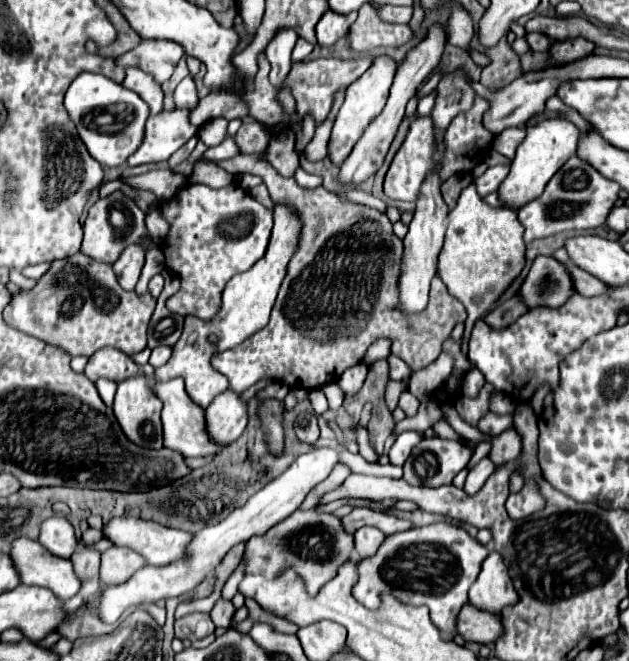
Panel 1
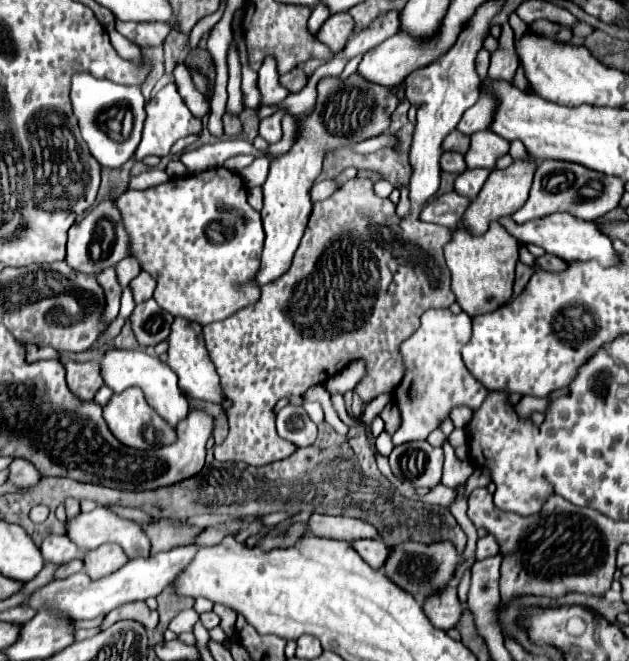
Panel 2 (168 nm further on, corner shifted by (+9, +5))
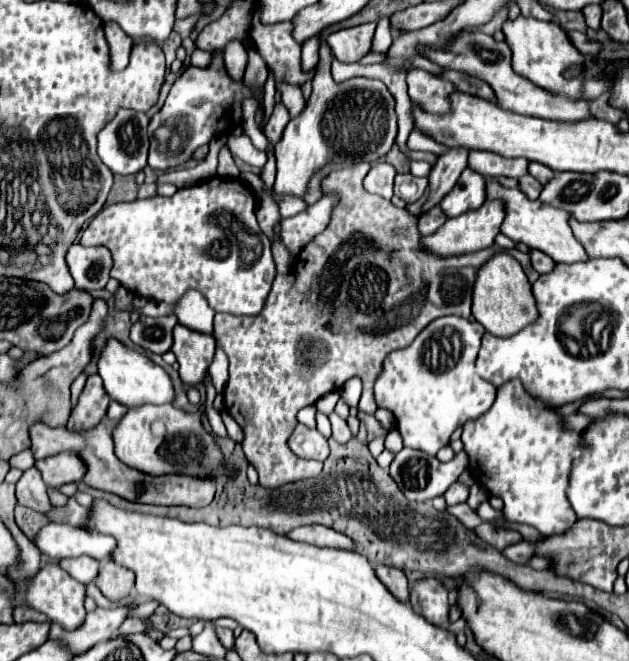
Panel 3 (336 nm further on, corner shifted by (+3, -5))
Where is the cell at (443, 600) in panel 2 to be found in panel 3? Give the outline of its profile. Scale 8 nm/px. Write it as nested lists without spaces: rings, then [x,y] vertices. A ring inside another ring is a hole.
[[[435,578],[417,580],[411,590],[411,606],[417,614],[421,614],[427,622],[435,626],[449,624],[449,598],[447,588]]]

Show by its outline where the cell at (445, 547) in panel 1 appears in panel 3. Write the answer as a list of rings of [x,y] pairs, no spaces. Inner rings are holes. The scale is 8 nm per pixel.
[[[521,540],[517,544],[511,544],[507,546],[503,552],[501,552],[509,562],[515,562],[515,564],[525,564],[533,554],[531,554],[531,546],[527,546],[527,540]]]

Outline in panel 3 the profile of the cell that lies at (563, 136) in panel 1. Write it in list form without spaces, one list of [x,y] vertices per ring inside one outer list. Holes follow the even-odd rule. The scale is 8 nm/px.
[[[487,200],[481,208],[465,212],[457,218],[449,218],[435,234],[425,236],[423,246],[435,254],[467,254],[475,250],[485,250],[495,244],[495,236],[499,234],[499,226],[505,220],[505,204],[503,200]]]

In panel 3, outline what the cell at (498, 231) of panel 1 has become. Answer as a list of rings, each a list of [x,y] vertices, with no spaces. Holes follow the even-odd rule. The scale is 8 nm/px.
[[[497,252],[493,254],[479,270],[473,284],[473,316],[485,330],[493,336],[511,336],[523,326],[535,320],[535,302],[531,294],[531,284],[519,264],[511,254]]]

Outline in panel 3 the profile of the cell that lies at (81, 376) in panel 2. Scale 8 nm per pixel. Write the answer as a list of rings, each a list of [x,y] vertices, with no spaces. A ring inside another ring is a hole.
[[[93,374],[87,378],[87,384],[77,404],[73,406],[67,424],[73,430],[89,430],[91,426],[97,426],[97,422],[101,422],[101,418],[107,412],[107,406],[109,406],[109,398],[107,394],[103,394],[101,378]]]

